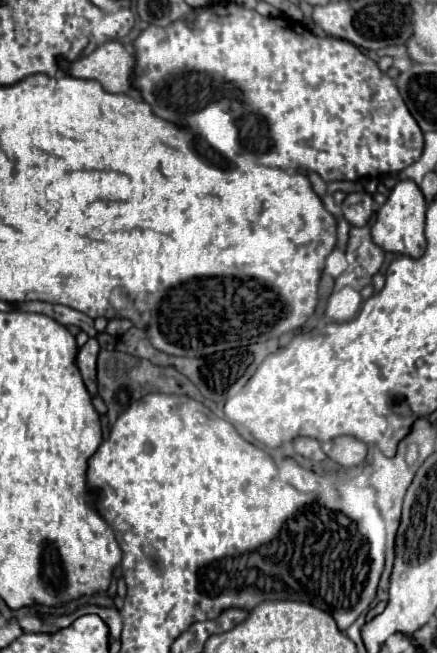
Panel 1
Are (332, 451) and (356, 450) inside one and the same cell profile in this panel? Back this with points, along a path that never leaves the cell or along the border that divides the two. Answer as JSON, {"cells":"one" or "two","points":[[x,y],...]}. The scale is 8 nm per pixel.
{"cells":"one","points":[[345,444]]}

